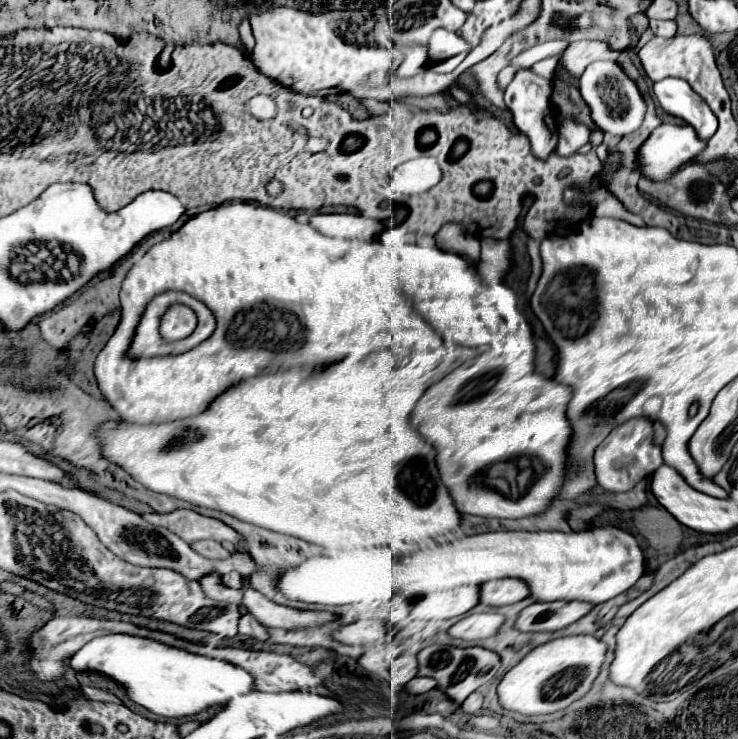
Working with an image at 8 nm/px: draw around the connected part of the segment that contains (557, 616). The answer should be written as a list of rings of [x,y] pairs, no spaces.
[[[545,602],[531,604],[523,608],[515,620],[515,626],[523,632],[543,632],[543,630],[561,630],[571,622],[585,616],[593,604],[589,602]]]

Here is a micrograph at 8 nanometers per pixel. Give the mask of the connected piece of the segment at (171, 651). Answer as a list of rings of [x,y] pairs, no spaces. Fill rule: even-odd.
[[[107,634],[87,642],[71,658],[71,668],[109,676],[125,688],[129,700],[165,720],[191,718],[215,704],[229,702],[239,692],[249,692],[253,686],[251,674],[239,666],[127,634]]]

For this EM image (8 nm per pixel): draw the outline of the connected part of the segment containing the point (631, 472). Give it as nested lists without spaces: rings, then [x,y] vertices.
[[[635,418],[611,430],[611,434],[603,440],[603,444],[595,450],[595,474],[597,484],[607,492],[627,492],[639,480],[653,474],[661,464],[661,448],[655,442],[647,442],[653,436],[649,418]]]

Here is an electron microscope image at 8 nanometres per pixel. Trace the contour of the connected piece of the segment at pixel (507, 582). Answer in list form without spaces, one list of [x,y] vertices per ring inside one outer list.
[[[501,578],[501,580],[489,580],[479,586],[479,600],[485,606],[505,606],[519,602],[529,596],[529,590],[525,582],[515,578]]]

